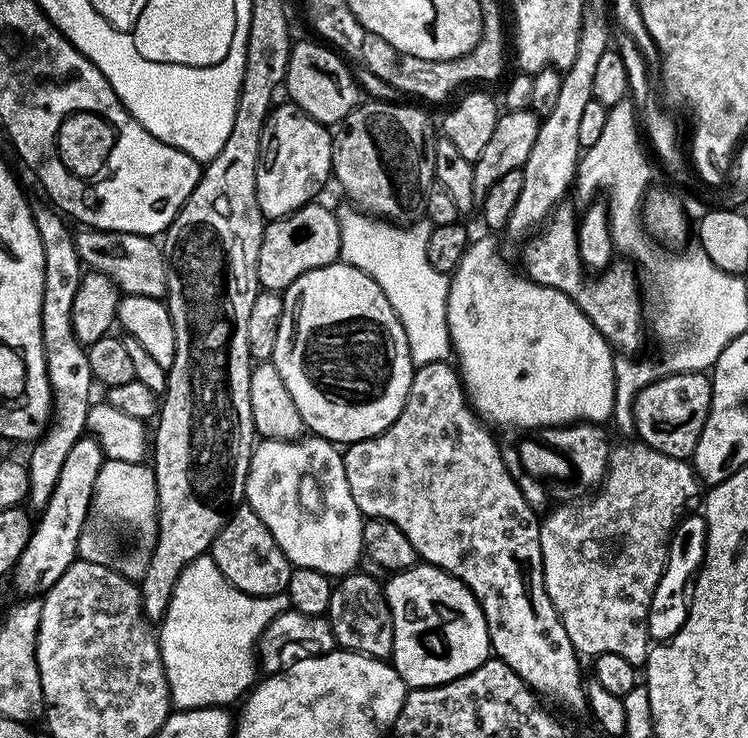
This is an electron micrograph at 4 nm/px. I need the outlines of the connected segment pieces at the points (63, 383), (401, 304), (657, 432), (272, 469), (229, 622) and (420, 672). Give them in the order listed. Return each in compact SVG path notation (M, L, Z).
M37 203L33 207L32 217L34 226L38 226L38 234L42 238L42 254L44 255L42 346L46 358L48 385L52 391L50 397L52 419L43 436L31 445L32 453L29 454L28 460L26 459L28 469L26 500L29 505L32 503L33 509L36 510L44 508L46 502L50 502L50 494L54 494L54 486L62 470L62 462L66 462L66 454L70 454L70 446L74 446L74 442L78 442L80 437L85 435L87 414L94 403L94 397L92 397L94 381L90 374L88 349L78 342L72 329L74 294L78 294L82 275L76 239L73 231L68 230L69 221L55 207L44 204Z
M347 207L338 212L340 260L378 282L394 314L398 314L402 330L406 330L413 365L448 360L453 355L446 314L449 277L434 270L430 258L426 258L426 242L430 242L433 225L421 218L414 224L401 226L373 218L355 207Z
M674 372L651 380L632 404L634 432L643 443L670 458L688 460L706 426L712 405L712 381L704 372Z
M308 436L298 440L265 440L259 441L254 447L250 460L250 470L247 472L246 486L244 487L244 497L247 507L250 507L262 522L265 522L267 529L274 535L274 540L278 542L279 548L286 554L293 567L316 569L329 578L339 578L346 576L359 567L359 560L363 559L362 530L364 529L364 517L358 510L357 502L354 501L350 492L349 482L346 479L345 462L343 453L339 447L329 440L320 437Z
M205 554L199 556L194 562L190 562L190 566L186 566L186 570L182 570L182 574L178 578L178 582L174 586L174 594L172 601L168 607L168 612L164 616L162 623L158 628L158 639L160 641L160 653L162 654L162 662L166 670L166 682L168 689L172 695L173 705L177 709L182 708L222 708L232 706L237 703L257 683L256 668L258 672L258 645L261 643L264 632L270 626L270 622L278 614L289 611L287 595L278 596L251 596L242 590L238 590L226 577L222 574L222 570L218 570L218 566L212 561L211 555Z
M418 562L412 568L391 573L387 579L383 581L384 597L390 606L394 626L394 646L390 663L398 670L409 689L433 688L457 680L489 659L488 623L484 611L472 591L457 576L435 568L433 564Z

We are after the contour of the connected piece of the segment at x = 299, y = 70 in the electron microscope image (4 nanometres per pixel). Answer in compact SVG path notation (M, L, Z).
M297 39L293 43L282 88L288 91L287 99L306 110L310 118L325 126L336 126L361 103L360 88L351 70L340 61L343 59L331 47L312 40Z

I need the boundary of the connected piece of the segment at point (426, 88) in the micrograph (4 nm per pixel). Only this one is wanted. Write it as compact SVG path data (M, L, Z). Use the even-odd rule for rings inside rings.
M365 35L360 44L360 56L372 76L377 76L384 84L389 84L396 92L405 92L408 96L417 96L420 100L444 100L459 84L464 84L472 76L471 59L459 60L427 60L414 58L414 54L406 54L394 50L386 42L386 38Z

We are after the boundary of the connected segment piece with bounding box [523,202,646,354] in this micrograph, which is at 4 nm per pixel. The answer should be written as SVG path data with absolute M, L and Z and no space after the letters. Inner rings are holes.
M568 202L557 204L539 231L523 245L523 271L534 283L550 286L569 296L580 307L582 314L586 314L586 318L590 318L590 322L608 339L608 343L617 353L639 353L636 351L644 344L644 332L646 336L646 308L642 303L642 292L638 287L637 277L635 280L628 268L609 266L599 273L593 279L596 281L591 284L587 280L589 277L586 275L584 263L580 261L576 237L577 223L577 213L572 213Z

